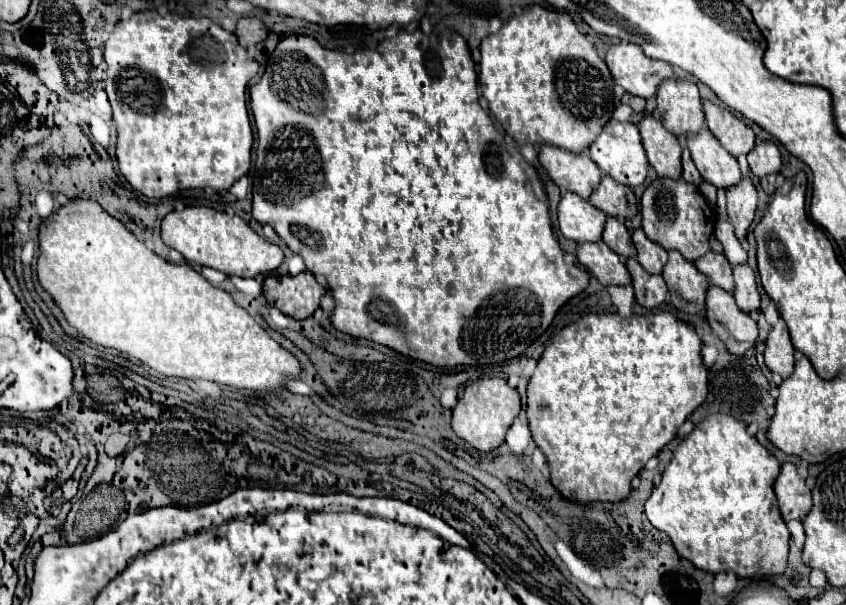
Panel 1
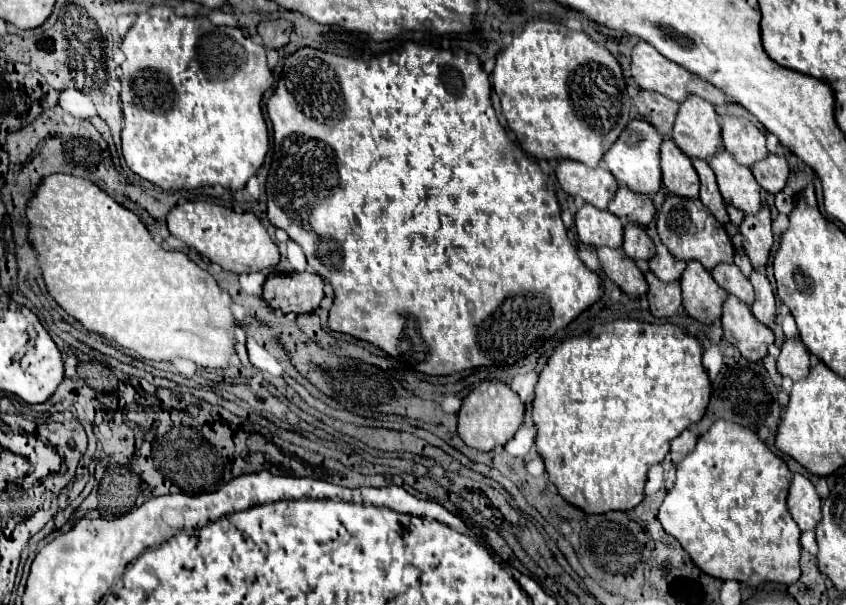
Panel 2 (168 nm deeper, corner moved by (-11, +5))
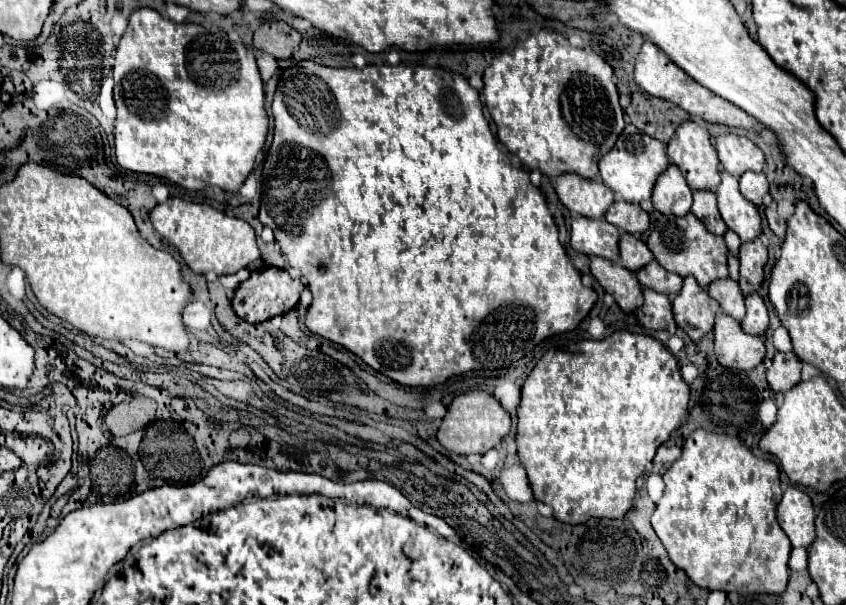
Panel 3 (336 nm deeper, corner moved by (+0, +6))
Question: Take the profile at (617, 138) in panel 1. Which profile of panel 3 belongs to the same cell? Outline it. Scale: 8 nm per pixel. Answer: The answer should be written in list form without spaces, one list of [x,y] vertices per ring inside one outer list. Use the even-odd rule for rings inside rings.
[[[629,124],[621,132],[617,144],[599,160],[599,174],[601,174],[601,180],[613,192],[617,192],[623,200],[639,204],[639,202],[651,198],[653,184],[655,184],[657,176],[667,168],[667,164],[669,164],[669,160],[667,160],[667,152],[665,152],[663,144],[659,140],[653,140],[649,134],[641,132],[633,124]]]

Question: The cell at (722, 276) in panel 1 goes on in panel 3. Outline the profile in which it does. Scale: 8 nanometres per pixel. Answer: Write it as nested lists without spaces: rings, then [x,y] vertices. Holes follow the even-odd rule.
[[[731,278],[715,280],[707,286],[707,292],[711,298],[715,298],[721,304],[721,310],[735,320],[741,320],[745,316],[745,304],[743,304],[743,292],[739,284]]]

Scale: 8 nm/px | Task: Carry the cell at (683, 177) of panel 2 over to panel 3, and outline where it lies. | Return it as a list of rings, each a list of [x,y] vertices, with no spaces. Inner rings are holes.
[[[669,164],[653,188],[653,208],[663,214],[685,216],[691,210],[691,188],[675,164]]]

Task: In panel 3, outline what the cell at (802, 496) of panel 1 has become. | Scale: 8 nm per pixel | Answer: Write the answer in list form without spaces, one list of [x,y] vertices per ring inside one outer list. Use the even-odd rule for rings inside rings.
[[[789,486],[785,490],[783,500],[777,506],[777,520],[795,548],[807,548],[815,540],[813,502],[797,486]]]

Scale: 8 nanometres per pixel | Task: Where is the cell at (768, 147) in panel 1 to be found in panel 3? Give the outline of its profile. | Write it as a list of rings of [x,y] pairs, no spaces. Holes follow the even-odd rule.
[[[745,172],[739,178],[739,190],[749,202],[761,206],[769,194],[769,180],[765,172]]]

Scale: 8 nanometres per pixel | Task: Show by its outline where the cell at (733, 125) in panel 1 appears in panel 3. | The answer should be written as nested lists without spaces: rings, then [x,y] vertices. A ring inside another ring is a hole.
[[[735,134],[717,136],[715,148],[723,168],[733,176],[741,176],[747,170],[753,170],[753,172],[763,170],[763,164],[765,164],[763,152],[753,140],[745,136],[735,136]]]

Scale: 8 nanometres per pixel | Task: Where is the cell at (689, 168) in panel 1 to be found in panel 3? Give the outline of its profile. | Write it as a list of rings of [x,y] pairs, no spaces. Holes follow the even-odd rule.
[[[695,190],[693,192],[693,208],[691,212],[707,226],[709,232],[713,234],[725,234],[727,226],[721,220],[721,214],[717,210],[717,200],[715,194],[709,190]]]

